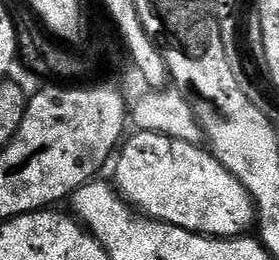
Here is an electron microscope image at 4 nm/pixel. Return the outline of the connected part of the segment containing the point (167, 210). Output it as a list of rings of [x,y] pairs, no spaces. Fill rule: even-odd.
[[[137,131],[134,134],[130,141],[128,138],[120,146],[119,156],[116,158],[117,170],[114,171],[112,180],[117,192],[138,213],[156,217],[159,221],[183,227],[192,233],[203,233],[206,237],[244,237],[254,228],[257,208],[247,187],[243,187],[243,183],[239,183],[239,179],[235,179],[235,175],[231,175],[231,171],[227,171],[227,167],[223,167],[223,163],[219,163],[219,159],[208,148],[200,149],[193,141],[180,141],[165,133]]]

